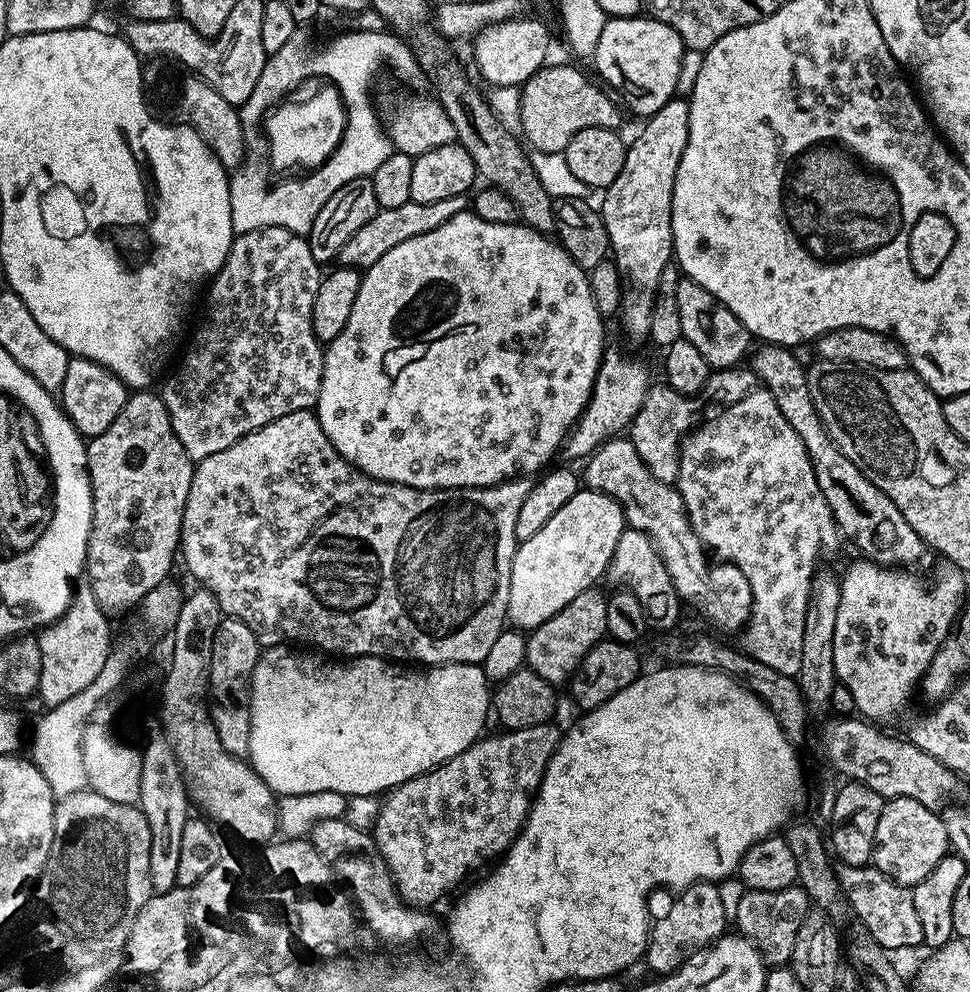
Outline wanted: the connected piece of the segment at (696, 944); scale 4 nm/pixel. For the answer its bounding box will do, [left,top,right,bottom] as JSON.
[646,882,730,974]

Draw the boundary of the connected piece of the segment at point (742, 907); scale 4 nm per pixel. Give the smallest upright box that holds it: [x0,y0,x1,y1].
[734,886,810,966]

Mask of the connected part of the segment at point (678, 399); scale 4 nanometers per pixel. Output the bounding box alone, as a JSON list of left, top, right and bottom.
[630,386,702,485]

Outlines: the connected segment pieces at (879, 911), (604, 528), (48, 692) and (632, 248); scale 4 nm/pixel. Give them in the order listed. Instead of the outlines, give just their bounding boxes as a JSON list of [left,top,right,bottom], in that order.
[[836,863,924,950],[507,490,626,630],[38,582,114,708],[598,98,688,341]]

